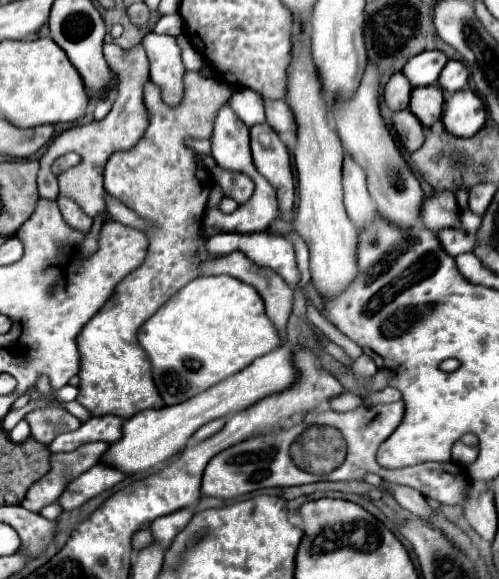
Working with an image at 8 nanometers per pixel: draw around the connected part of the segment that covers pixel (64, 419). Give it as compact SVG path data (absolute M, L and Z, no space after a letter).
M46 407L38 409L26 415L26 421L30 423L30 429L36 431L36 439L48 446L56 435L66 431L76 431L80 427L80 419L64 411L62 407Z

